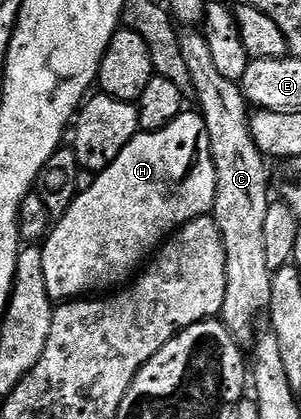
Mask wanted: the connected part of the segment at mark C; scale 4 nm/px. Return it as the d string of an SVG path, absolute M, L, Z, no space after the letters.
M191 30L180 35L181 58L185 58L185 66L189 66L191 75L190 91L199 99L197 105L205 122L205 130L209 134L209 150L215 167L215 206L213 215L221 230L221 238L225 242L225 302L221 319L223 325L233 334L240 346L247 346L257 335L255 323L259 315L266 313L271 307L271 277L273 273L265 262L265 214L269 197L267 197L267 164L263 153L257 150L257 142L253 142L251 133L251 115L249 105L243 96L242 87L236 81L224 78L213 62L213 53L209 51L209 42L202 31Z

